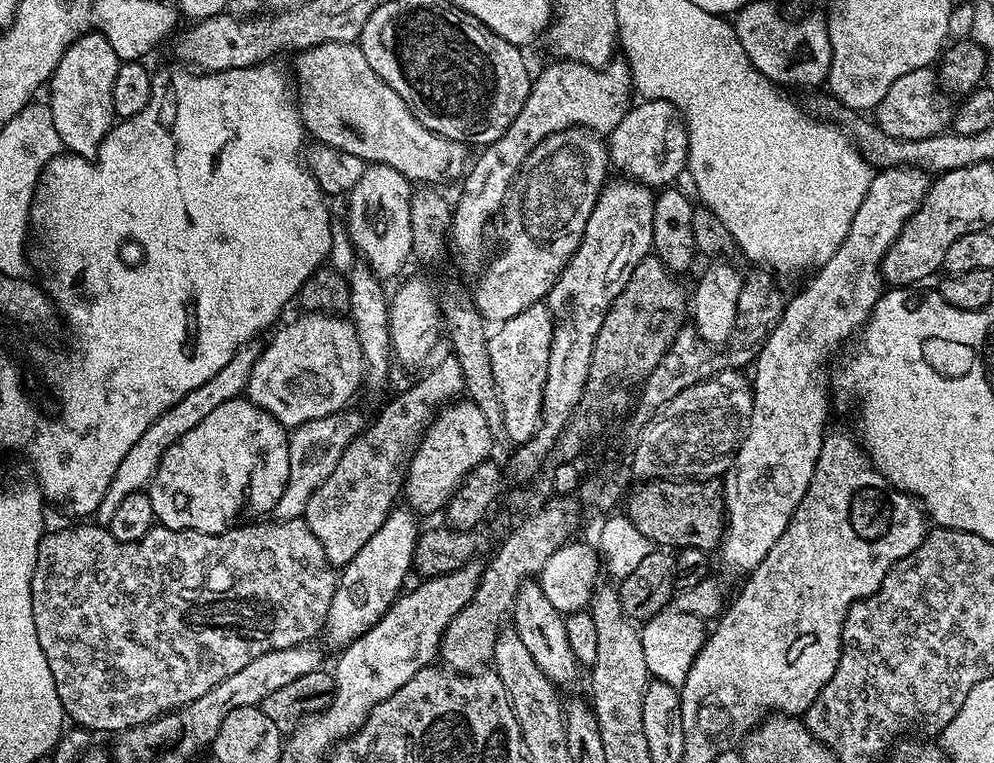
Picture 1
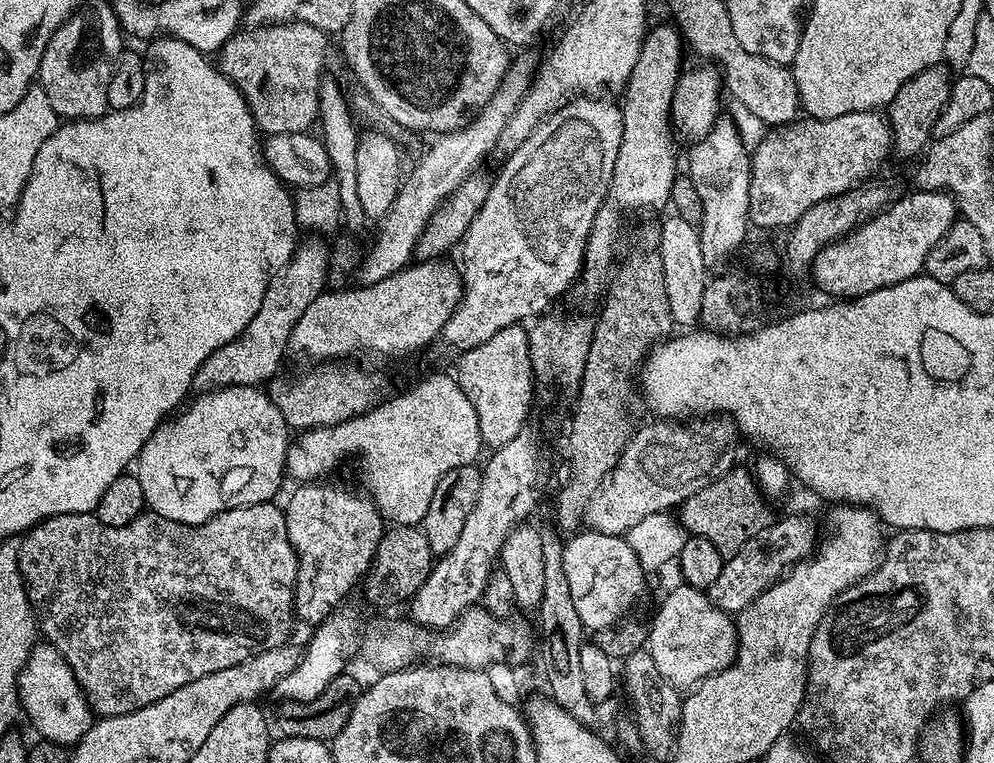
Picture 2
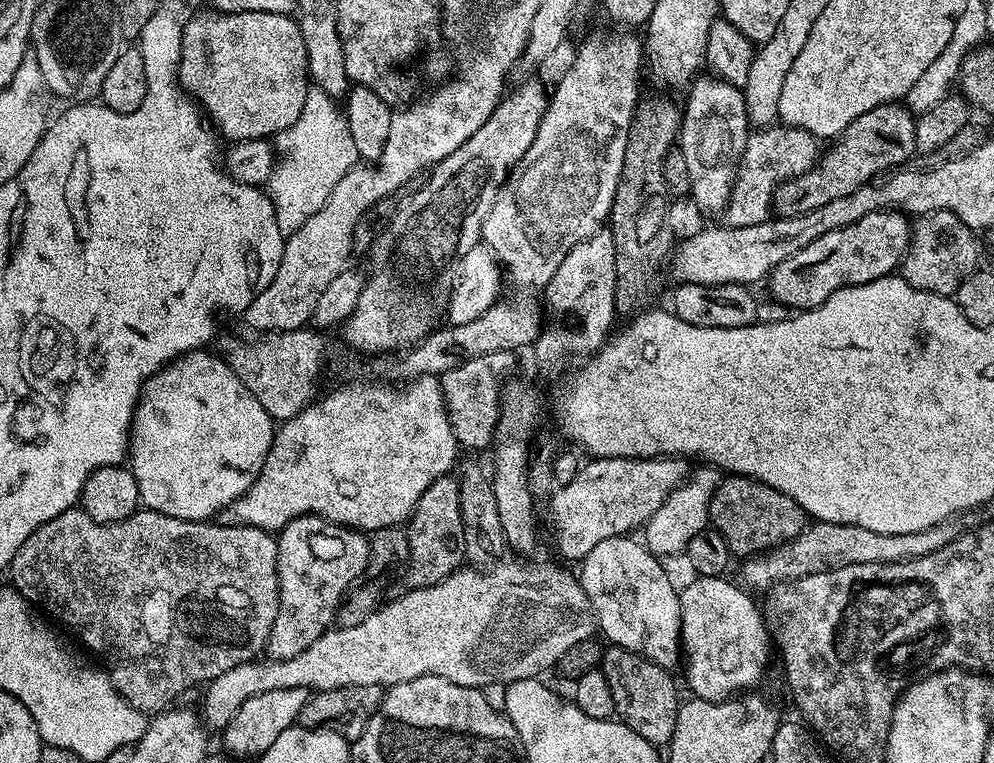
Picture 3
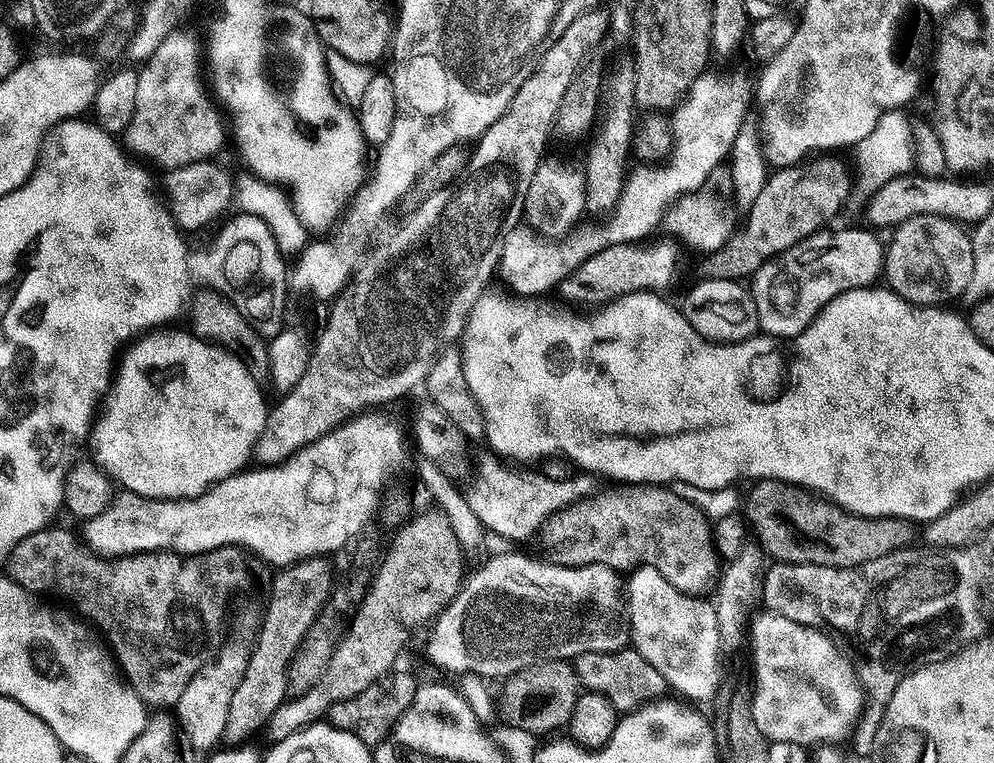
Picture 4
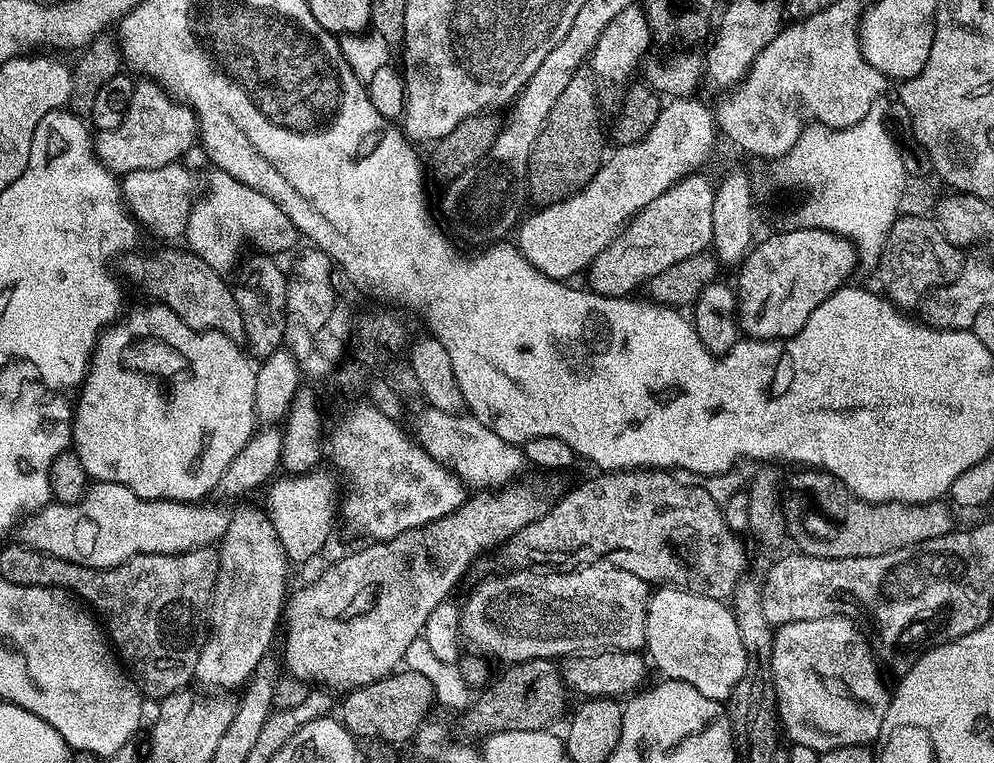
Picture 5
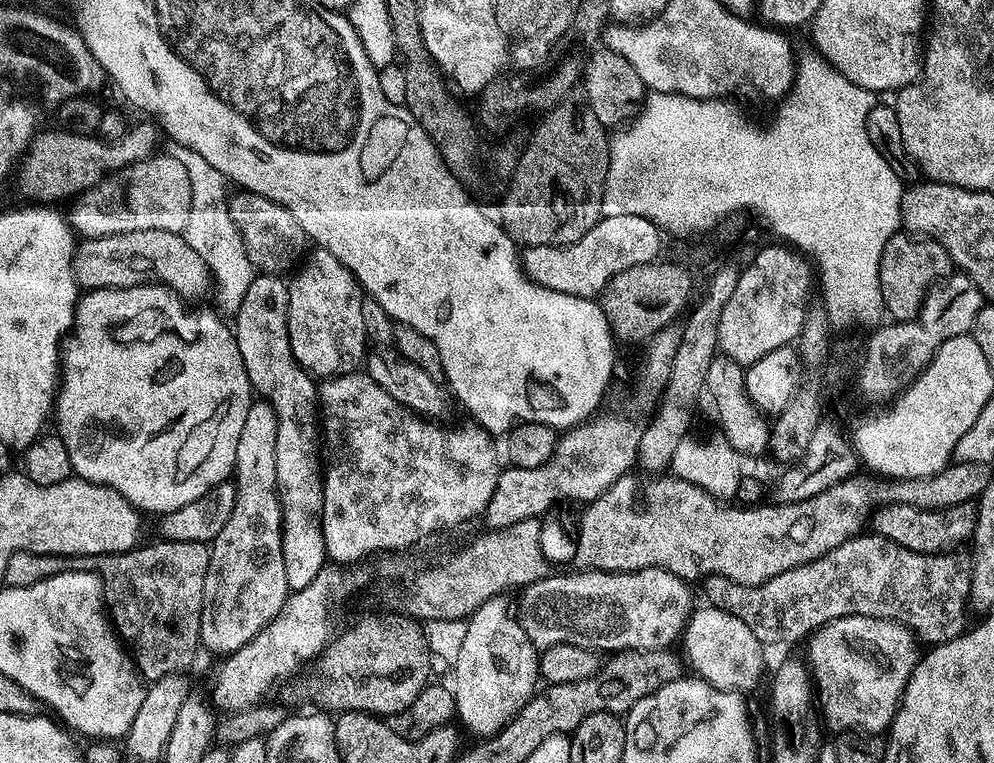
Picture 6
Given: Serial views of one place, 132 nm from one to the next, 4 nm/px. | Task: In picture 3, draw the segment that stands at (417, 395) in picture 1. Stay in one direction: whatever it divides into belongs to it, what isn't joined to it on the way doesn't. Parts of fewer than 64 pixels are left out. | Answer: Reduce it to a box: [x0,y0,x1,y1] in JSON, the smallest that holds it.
[267,516,368,660]

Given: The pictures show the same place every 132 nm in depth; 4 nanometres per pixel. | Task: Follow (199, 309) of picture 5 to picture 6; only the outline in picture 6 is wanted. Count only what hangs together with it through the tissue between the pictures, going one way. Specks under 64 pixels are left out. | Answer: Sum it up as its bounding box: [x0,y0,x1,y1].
[72,230,210,302]

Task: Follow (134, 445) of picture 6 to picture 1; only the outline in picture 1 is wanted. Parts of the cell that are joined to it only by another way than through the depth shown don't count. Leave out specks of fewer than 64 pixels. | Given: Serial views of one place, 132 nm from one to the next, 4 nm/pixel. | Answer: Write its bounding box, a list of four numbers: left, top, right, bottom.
[146,398,290,534]

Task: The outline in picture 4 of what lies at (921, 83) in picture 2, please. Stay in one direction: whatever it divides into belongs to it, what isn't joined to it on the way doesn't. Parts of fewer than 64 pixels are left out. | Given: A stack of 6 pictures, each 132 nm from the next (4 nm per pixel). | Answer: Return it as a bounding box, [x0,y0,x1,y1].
[707,154,852,281]

